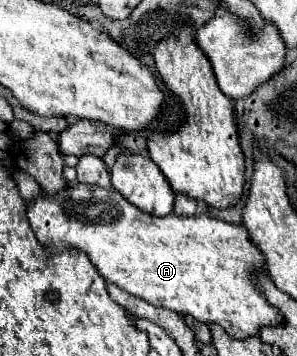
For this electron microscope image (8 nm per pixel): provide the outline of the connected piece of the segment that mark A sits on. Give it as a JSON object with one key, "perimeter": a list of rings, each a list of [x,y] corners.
{"perimeter":[[[66,186],[56,194],[40,194],[26,204],[26,216],[38,242],[50,252],[80,250],[88,254],[90,262],[98,268],[106,282],[182,316],[192,316],[204,324],[220,324],[232,338],[256,336],[262,324],[278,324],[280,314],[264,300],[264,296],[252,286],[252,272],[264,270],[264,260],[258,248],[250,242],[244,226],[228,224],[208,214],[200,216],[176,216],[166,218],[146,214],[134,204],[126,202],[116,190],[100,186]]]}

